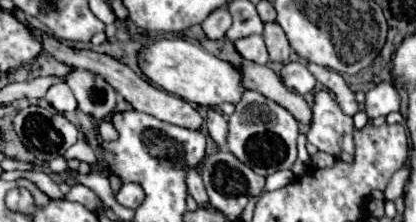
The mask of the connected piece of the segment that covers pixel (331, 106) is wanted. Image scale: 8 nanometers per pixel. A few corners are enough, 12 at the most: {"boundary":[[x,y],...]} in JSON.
{"boundary":[[316,92],[308,142],[344,162],[354,154],[352,118]]}

